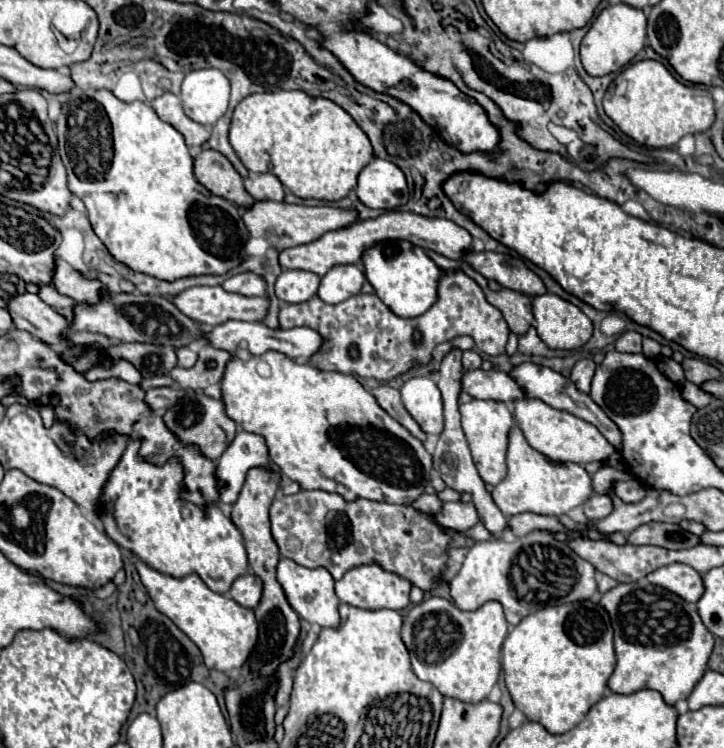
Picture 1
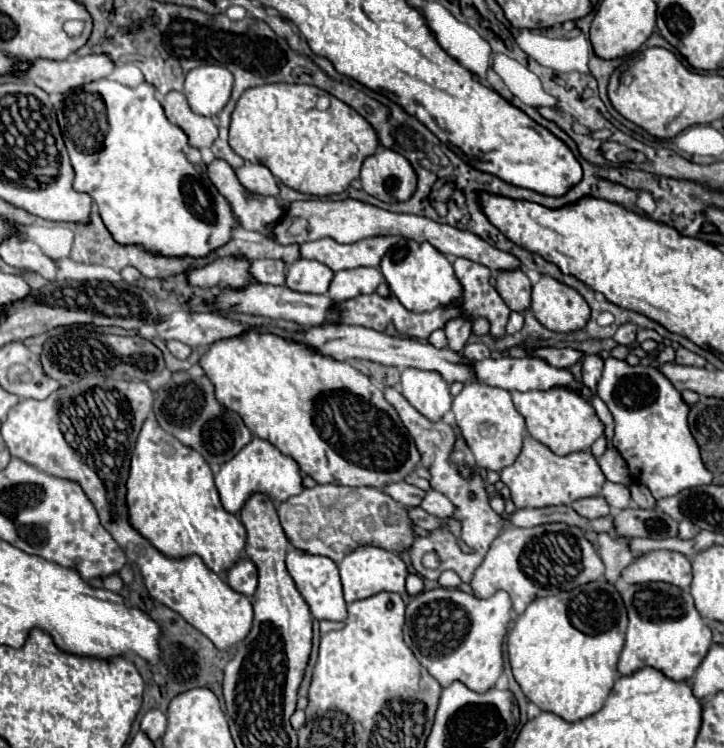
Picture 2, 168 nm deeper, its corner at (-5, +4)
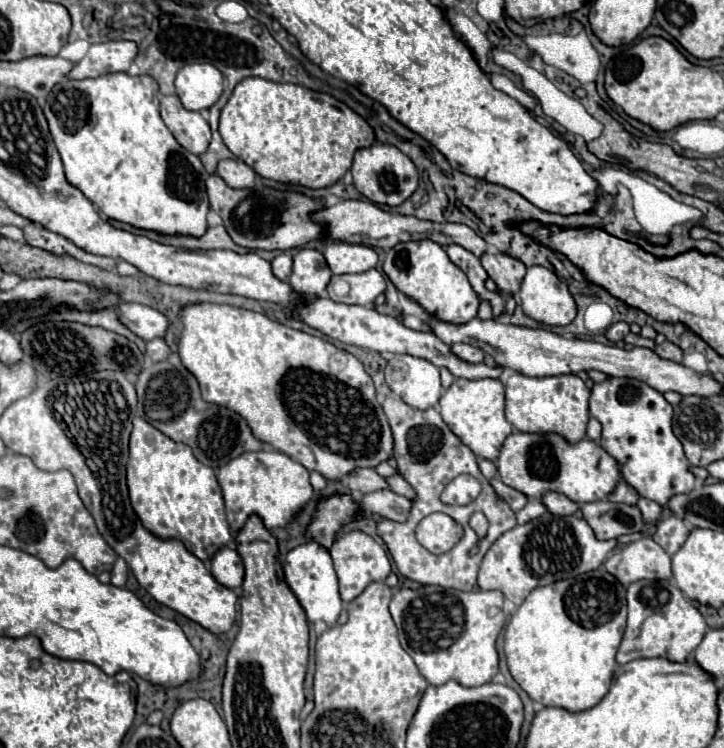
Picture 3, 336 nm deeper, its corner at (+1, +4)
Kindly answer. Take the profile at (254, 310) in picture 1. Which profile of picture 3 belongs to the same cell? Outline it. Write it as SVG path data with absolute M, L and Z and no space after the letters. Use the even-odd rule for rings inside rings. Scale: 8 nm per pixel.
M319 296L319 298L315 298L315 302L311 302L311 306L303 306L303 310L299 310L299 306L291 306L291 316L295 320L301 320L307 326L327 334L329 338L335 338L345 344L357 344L365 350L375 350L381 354L411 354L411 356L429 360L437 368L447 368L455 378L469 378L469 380L499 378L503 372L503 366L487 366L483 362L479 366L467 366L467 362L459 362L459 358L455 358L455 354L451 354L451 348L445 342L441 342L439 338L435 338L435 334L409 330L399 320L379 314L375 308L339 304L327 296Z

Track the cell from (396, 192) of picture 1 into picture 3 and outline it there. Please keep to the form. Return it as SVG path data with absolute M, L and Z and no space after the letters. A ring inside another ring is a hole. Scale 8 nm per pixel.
M375 142L369 148L357 150L351 172L353 172L355 188L365 198L369 198L371 202L377 202L377 204L387 204L387 206L397 206L397 204L405 202L417 188L417 180L419 180L415 164L399 148L381 144L381 142Z

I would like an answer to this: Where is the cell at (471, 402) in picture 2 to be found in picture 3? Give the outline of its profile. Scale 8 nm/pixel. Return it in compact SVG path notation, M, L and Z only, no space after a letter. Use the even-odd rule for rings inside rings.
M457 378L439 400L439 412L451 432L479 458L495 462L505 438L513 432L513 426L505 418L505 388L501 380L465 380Z

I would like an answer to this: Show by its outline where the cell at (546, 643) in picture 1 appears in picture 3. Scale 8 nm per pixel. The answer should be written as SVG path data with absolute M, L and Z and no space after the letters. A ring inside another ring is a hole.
M605 566L585 572L577 578L561 580L543 588L535 588L517 608L505 628L505 658L513 680L543 706L565 708L569 712L583 712L601 702L607 694L613 670L615 652L619 648L627 622L625 588L611 576Z

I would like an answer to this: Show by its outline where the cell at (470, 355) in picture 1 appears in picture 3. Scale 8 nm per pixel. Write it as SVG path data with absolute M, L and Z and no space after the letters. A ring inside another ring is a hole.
M453 344L453 346L451 346L451 352L453 352L457 358L461 358L461 360L465 360L465 362L471 362L471 364L483 362L483 358L485 358L483 350L479 350L477 346L471 346L471 344Z

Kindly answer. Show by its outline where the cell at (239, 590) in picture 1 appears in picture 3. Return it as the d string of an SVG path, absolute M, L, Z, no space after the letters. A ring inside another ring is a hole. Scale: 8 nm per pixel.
M221 548L211 558L211 574L215 580L227 588L239 588L243 584L243 562L241 556L231 548Z

